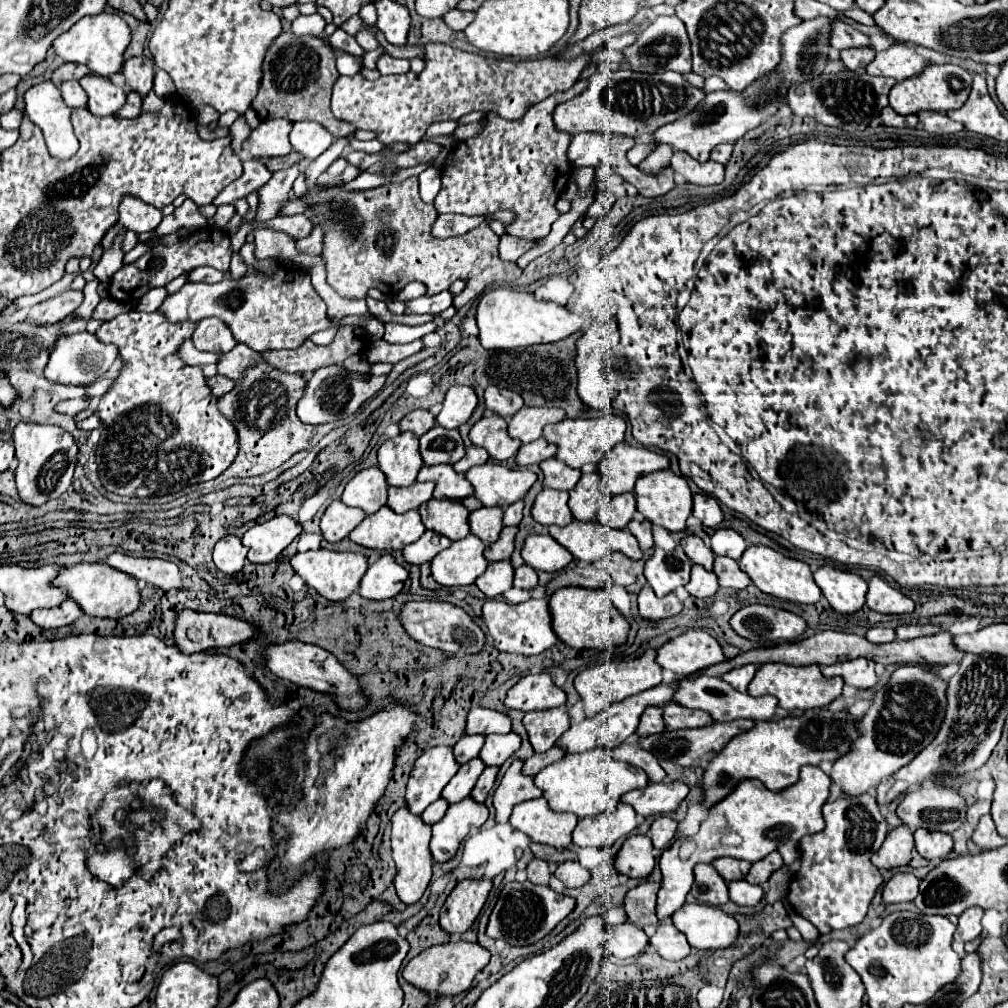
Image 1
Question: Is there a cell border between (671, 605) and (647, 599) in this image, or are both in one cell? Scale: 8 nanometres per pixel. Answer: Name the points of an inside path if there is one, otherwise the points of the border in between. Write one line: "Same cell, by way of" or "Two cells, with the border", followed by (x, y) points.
Same cell, by way of (659, 603)

